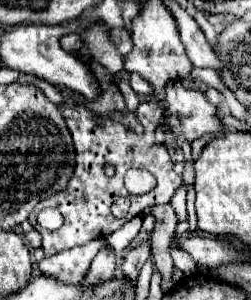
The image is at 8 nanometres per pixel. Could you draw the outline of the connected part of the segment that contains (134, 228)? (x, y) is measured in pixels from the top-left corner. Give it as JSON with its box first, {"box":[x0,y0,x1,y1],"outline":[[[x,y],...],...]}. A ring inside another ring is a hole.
{"box":[106,216,142,276],"outline":[[[136,216],[132,218],[130,222],[126,222],[120,230],[116,230],[114,234],[110,234],[106,240],[108,244],[116,250],[116,270],[114,276],[122,276],[122,259],[125,254],[124,248],[130,246],[130,242],[136,238],[136,234],[140,232],[140,226],[142,226],[142,216]]]}

